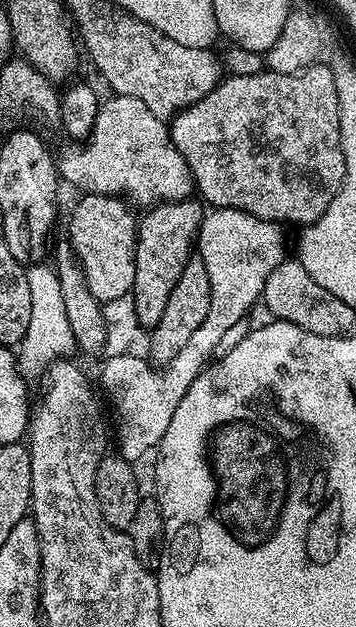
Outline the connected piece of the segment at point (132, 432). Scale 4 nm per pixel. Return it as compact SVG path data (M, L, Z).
M214 208L206 212L197 234L197 253L207 271L212 295L205 321L166 367L154 369L148 358L137 357L135 353L104 360L101 381L115 417L113 431L117 433L117 451L127 461L137 463L150 450L158 448L177 405L191 389L193 380L214 360L215 351L229 331L255 303L258 304L265 281L286 256L280 229L278 222L257 219L233 208Z

